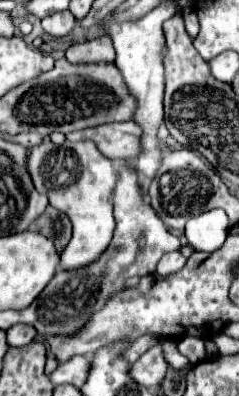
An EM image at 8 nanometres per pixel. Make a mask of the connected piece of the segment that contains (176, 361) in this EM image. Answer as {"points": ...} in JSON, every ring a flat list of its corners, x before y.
{"points":[[163,341,163,345,165,345,165,357,169,361,169,367,173,367,173,369,185,369,187,365,191,365,191,361,185,355,181,355,175,345,165,343,165,341]]}

